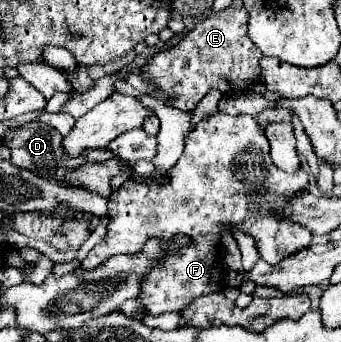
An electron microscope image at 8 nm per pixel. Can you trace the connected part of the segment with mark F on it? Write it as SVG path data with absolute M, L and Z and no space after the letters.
M213 113L205 119L201 119L193 131L189 131L185 139L185 151L179 157L179 161L171 167L169 171L169 183L151 187L145 183L137 183L135 179L127 179L111 197L109 197L109 213L111 221L107 225L107 241L101 245L95 245L89 255L83 259L81 267L83 269L95 269L99 263L109 259L111 255L119 253L137 253L141 245L147 241L149 235L169 239L177 233L185 233L193 239L191 249L183 249L179 255L165 257L157 267L151 269L151 273L143 281L143 291L141 291L141 301L145 309L153 315L165 313L165 311L183 311L189 301L193 301L199 295L207 295L217 291L217 287L223 283L225 268L220 261L220 253L217 251L221 243L221 225L235 223L239 229L247 231L249 235L255 237L257 249L263 261L267 263L279 263L281 259L309 247L311 243L311 233L301 227L293 225L291 221L277 221L277 217L271 213L273 209L279 209L285 199L291 195L297 195L305 191L309 175L301 169L295 175L289 175L285 171L279 171L271 157L269 157L269 143L263 133L263 127L255 121L251 115L225 115L225 113Z

